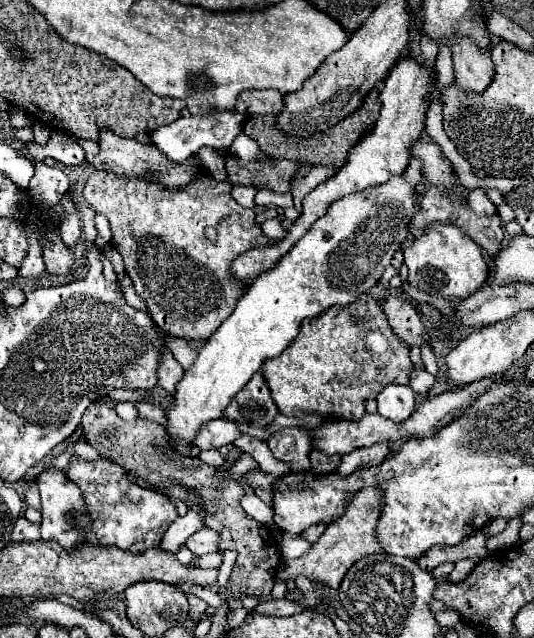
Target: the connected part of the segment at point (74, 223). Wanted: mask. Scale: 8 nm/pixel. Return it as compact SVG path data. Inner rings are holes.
M67 195L61 199L61 205L65 209L65 217L59 225L59 233L61 233L61 239L67 247L73 247L79 237L83 235L83 229L81 229L81 217L79 217L79 211L73 207L73 203L67 199Z

